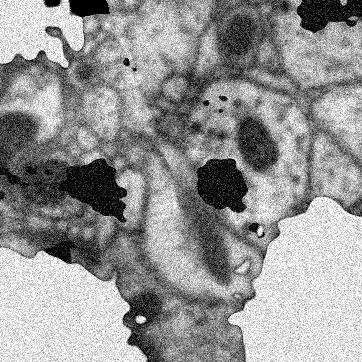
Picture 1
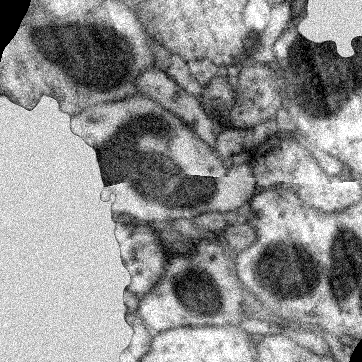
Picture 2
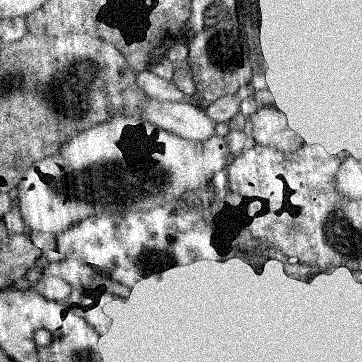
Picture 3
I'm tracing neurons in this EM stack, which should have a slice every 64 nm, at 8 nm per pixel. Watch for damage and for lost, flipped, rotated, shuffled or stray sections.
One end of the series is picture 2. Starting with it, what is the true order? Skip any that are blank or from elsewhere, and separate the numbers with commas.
2, 3, 1

